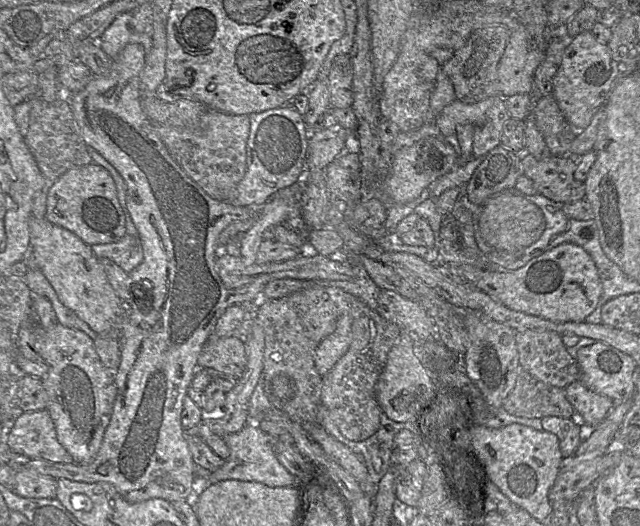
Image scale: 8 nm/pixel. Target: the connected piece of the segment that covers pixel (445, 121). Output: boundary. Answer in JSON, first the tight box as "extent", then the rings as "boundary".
{"extent":[434,96,496,138],"boundary":[[[490,96],[472,104],[454,100],[451,104],[444,107],[434,120],[440,130],[440,135],[444,138],[455,135],[459,125],[482,125],[486,112],[493,105],[495,99],[496,96]]]}

